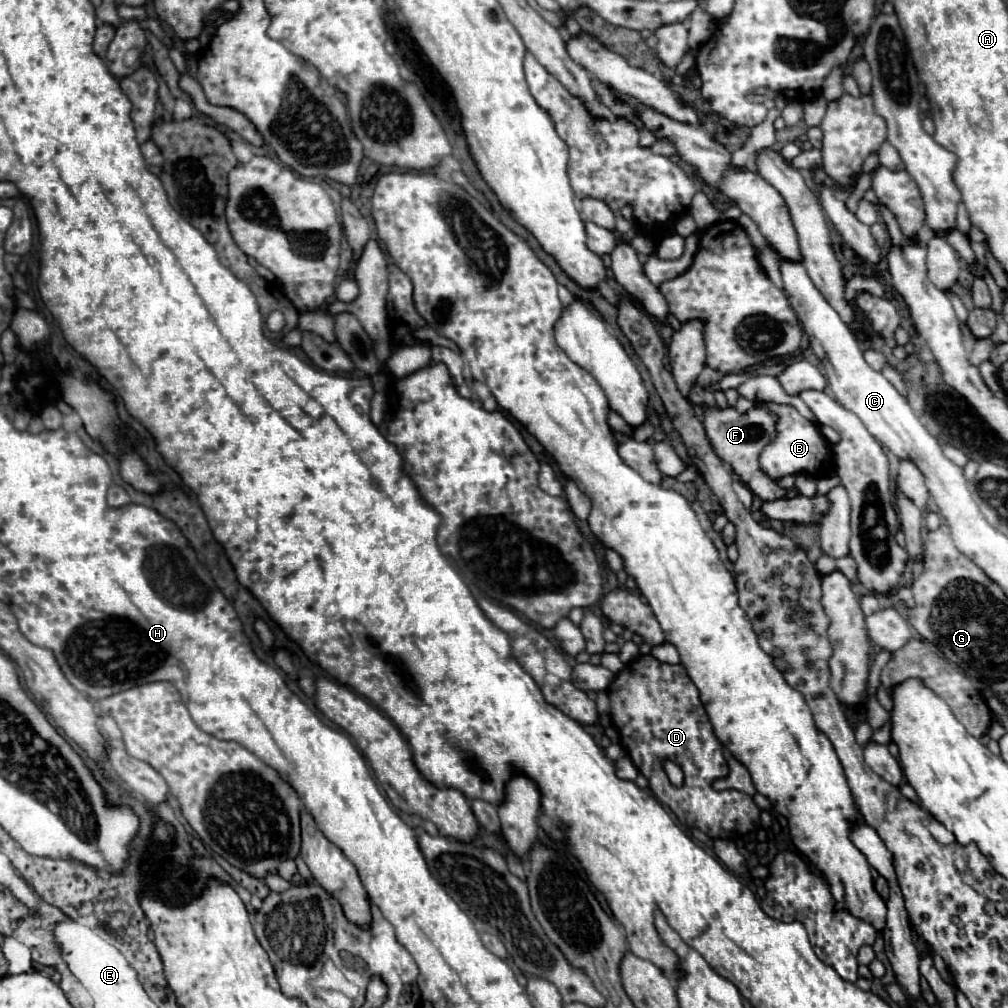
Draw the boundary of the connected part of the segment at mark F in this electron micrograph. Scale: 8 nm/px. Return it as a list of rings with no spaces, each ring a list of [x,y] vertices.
[[[753,405],[751,409],[747,409],[745,413],[739,413],[737,409],[733,407],[725,407],[725,409],[705,409],[705,419],[703,419],[703,425],[705,425],[705,431],[707,431],[707,437],[713,445],[713,451],[725,461],[731,465],[731,469],[739,475],[739,479],[753,491],[753,495],[761,497],[763,501],[775,501],[775,499],[781,499],[785,497],[787,489],[783,489],[779,485],[777,479],[771,479],[763,469],[761,469],[761,463],[759,463],[759,455],[761,451],[771,443],[775,441],[775,425],[777,425],[777,415],[771,413],[769,409],[761,407],[761,405]]]

